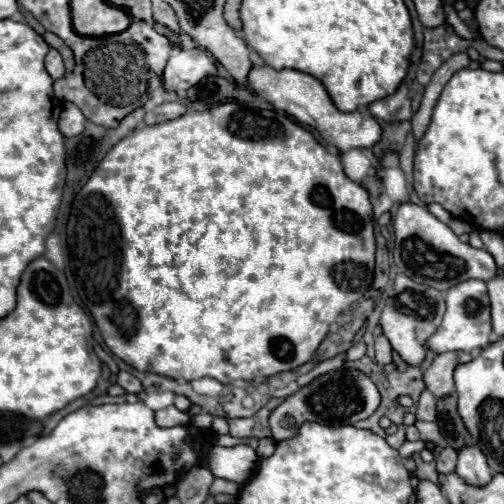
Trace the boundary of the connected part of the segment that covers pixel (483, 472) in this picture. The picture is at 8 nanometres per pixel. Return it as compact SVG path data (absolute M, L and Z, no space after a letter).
M465 447L459 453L459 461L457 461L457 471L459 477L463 477L463 481L467 481L469 485L487 485L493 477L485 455L477 449L477 447Z

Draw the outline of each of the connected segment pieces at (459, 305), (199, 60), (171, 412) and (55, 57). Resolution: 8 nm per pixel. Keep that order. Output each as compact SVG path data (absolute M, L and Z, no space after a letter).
M467 279L447 291L447 309L439 329L425 341L425 349L433 353L447 353L447 351L475 351L489 343L491 333L491 313L489 313L489 297L487 297L487 283L479 279Z
M177 47L163 71L163 85L167 91L187 91L203 77L217 75L217 65L205 49L181 49Z
M169 405L155 413L155 421L159 427L173 427L173 425L189 425L191 417L183 411L179 411L175 405Z
M49 49L47 57L45 57L45 67L53 79L59 79L65 75L65 65L63 65L63 59L57 49Z

